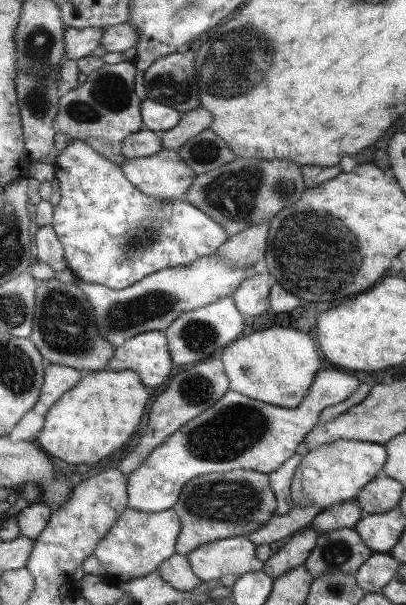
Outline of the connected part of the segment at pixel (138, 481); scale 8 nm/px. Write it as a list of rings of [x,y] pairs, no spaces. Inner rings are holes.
[[[319,371],[313,377],[301,403],[293,409],[275,407],[231,390],[225,391],[220,400],[165,438],[126,477],[127,507],[145,513],[172,509],[183,483],[209,471],[221,473],[241,468],[265,474],[275,471],[295,454],[303,437],[317,424],[321,410],[341,403],[357,387],[359,379],[355,376],[339,371]]]

